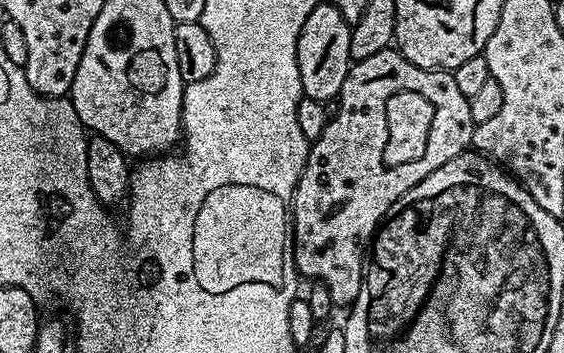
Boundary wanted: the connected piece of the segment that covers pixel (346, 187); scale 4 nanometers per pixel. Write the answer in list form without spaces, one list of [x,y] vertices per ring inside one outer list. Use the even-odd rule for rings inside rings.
[[[396,48],[354,61],[336,98],[339,113],[311,143],[297,187],[293,189],[291,233],[298,275],[302,279],[314,278],[314,283],[325,286],[334,306],[349,308],[359,296],[367,269],[367,251],[391,204],[431,176],[431,172],[443,168],[447,160],[466,153],[473,140],[474,125],[469,99],[459,92],[450,71],[419,68]],[[403,88],[405,94],[415,96],[423,90],[437,104],[437,126],[427,158],[421,164],[393,168],[393,164],[385,166],[391,138],[387,120],[383,118],[383,144],[377,144],[377,126],[373,130],[371,124],[377,124],[377,110],[383,110],[395,98],[393,94],[401,96]]]

